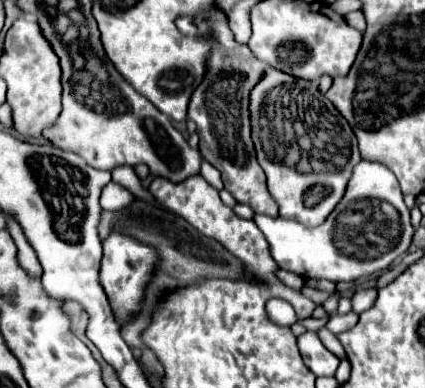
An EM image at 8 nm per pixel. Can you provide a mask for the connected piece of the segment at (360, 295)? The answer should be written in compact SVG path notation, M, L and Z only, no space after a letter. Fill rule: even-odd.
M376 287L357 290L351 299L352 311L361 314L372 307L378 295Z

